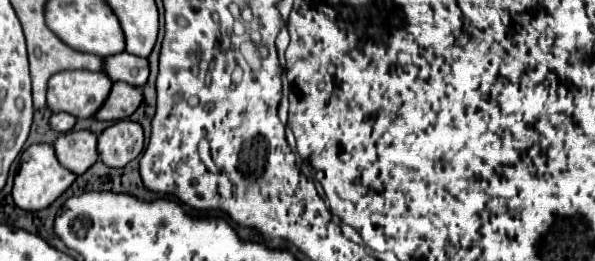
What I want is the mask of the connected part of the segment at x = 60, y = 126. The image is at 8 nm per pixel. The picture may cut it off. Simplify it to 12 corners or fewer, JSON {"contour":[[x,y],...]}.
{"contour":[[54,113],[50,127],[58,133],[70,131],[76,117],[68,113]]}

